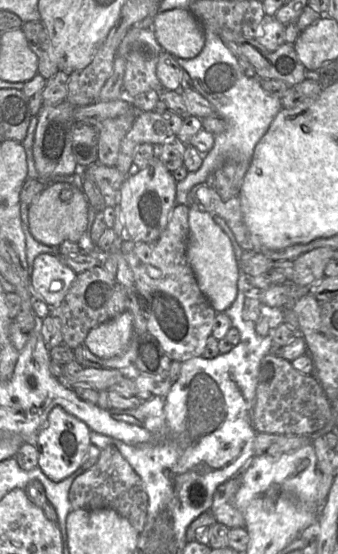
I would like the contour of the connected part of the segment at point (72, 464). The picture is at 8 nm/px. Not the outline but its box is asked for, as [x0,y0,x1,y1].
[35,406,91,482]

